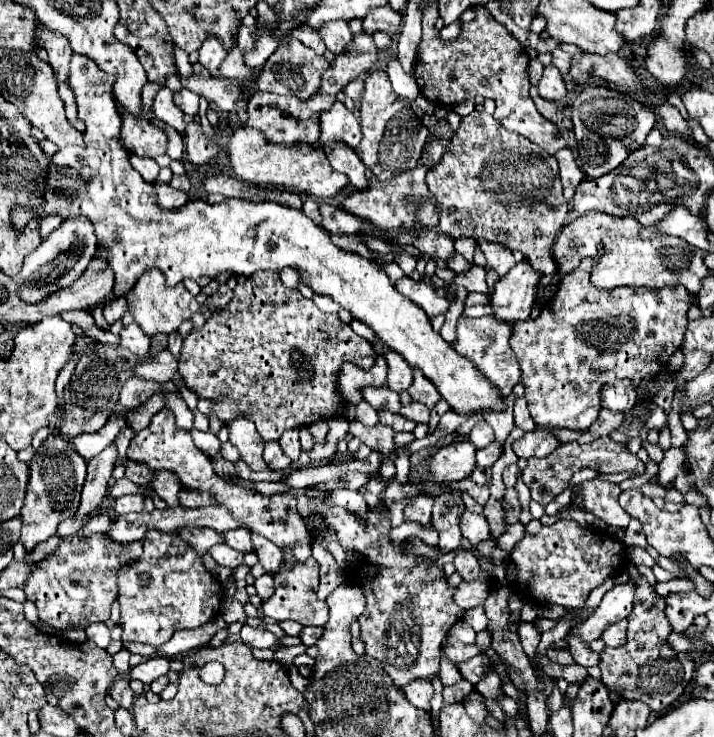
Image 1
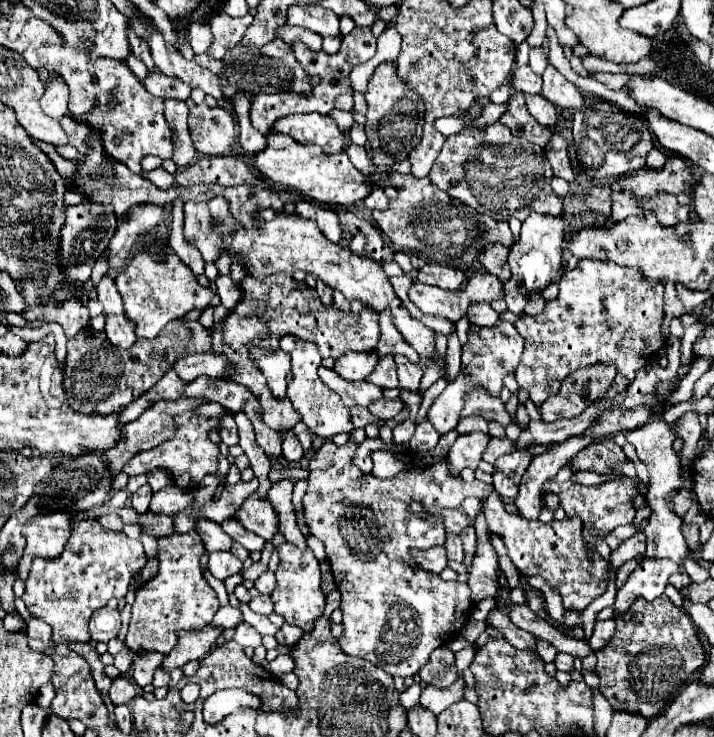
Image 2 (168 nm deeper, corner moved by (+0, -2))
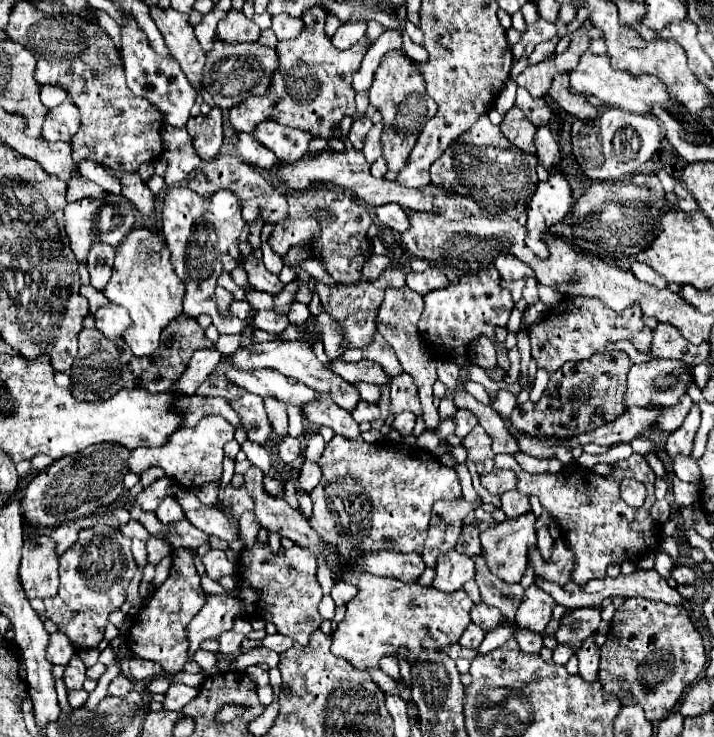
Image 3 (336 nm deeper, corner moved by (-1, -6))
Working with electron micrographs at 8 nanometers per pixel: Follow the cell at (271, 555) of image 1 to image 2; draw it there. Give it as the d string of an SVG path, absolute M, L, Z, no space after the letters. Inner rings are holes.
M234 519L222 523L222 529L234 541L238 541L242 547L246 547L248 551L262 551L264 549L264 539L258 537L258 535L254 535L254 533L250 533L250 531L246 531L246 529L242 529L238 523L234 523Z

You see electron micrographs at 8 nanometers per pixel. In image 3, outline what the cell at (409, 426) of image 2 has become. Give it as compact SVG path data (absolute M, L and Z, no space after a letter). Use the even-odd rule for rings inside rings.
M403 411L403 413L397 415L395 425L397 425L397 431L401 435L409 435L413 431L413 427L415 427L415 415L411 411Z

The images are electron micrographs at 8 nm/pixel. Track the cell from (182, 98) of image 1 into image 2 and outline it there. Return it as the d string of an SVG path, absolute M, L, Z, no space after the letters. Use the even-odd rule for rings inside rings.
M150 73L148 79L144 81L144 87L146 87L146 91L150 91L152 95L162 97L162 99L172 97L172 99L186 101L190 97L190 87L186 87L186 83L182 83L178 79L170 79L166 75Z

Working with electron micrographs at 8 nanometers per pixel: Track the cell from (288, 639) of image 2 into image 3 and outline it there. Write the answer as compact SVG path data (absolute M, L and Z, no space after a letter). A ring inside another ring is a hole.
M275 633L275 635L267 635L267 637L261 641L261 645L267 647L267 649L271 649L271 651L275 651L275 653L283 653L283 651L287 651L287 649L293 645L293 641L287 639L287 637L281 635L281 633Z

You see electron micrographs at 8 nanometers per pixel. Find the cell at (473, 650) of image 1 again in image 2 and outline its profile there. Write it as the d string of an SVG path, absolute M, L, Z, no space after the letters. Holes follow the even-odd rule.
M438 647L438 651L434 651L434 655L430 655L430 661L426 663L426 667L422 667L420 677L426 685L434 685L434 687L448 687L456 681L458 671L456 671L456 663L454 663L454 651L444 647Z

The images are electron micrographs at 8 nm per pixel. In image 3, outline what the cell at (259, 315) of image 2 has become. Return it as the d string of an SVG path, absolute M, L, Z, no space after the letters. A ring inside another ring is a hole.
M393 265L393 267L383 269L375 281L359 281L355 285L343 285L343 283L325 285L325 283L317 281L315 291L321 297L323 309L327 313L331 313L333 319L345 329L347 345L351 349L361 349L361 347L369 345L375 335L375 311L379 309L379 303L383 301L383 291L387 287L403 287L403 285L405 285L405 269L401 265Z

